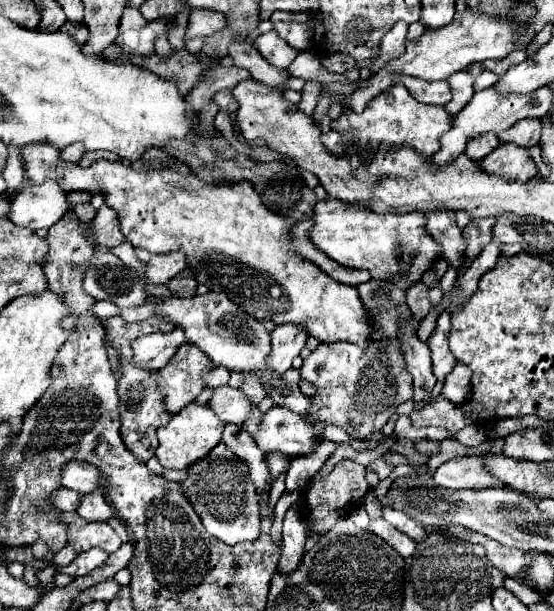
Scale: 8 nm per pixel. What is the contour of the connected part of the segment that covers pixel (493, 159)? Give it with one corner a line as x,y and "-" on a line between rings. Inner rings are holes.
500,143
490,155
480,161
482,169
508,179
526,181
538,175
538,165
526,147
514,143

